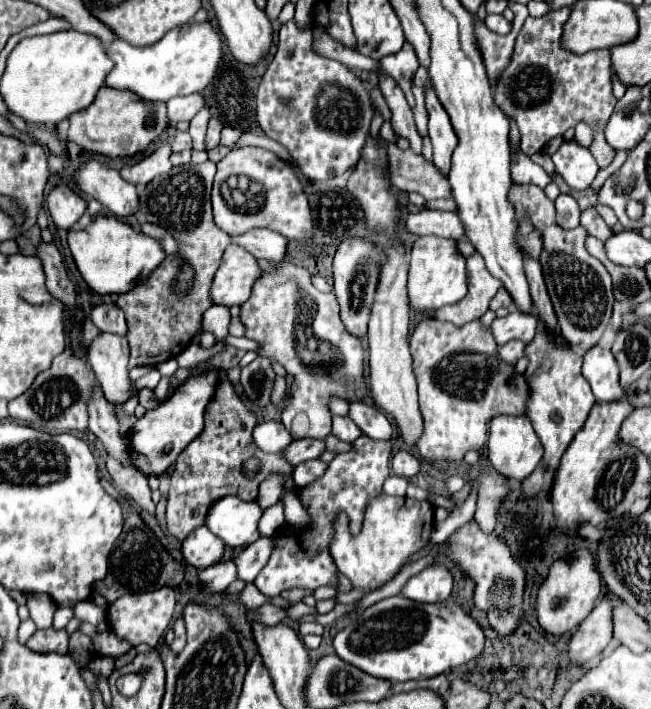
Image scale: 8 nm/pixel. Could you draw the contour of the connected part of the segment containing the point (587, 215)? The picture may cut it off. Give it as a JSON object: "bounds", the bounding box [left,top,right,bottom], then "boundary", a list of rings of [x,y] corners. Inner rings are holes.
{"bounds":[581,207,613,243],"boundary":[[[595,207],[585,209],[585,211],[581,213],[581,225],[585,227],[585,231],[587,231],[589,235],[597,237],[597,239],[603,241],[603,243],[609,239],[609,235],[613,235],[613,229],[605,225],[605,221],[599,217],[599,213],[595,211]]]}

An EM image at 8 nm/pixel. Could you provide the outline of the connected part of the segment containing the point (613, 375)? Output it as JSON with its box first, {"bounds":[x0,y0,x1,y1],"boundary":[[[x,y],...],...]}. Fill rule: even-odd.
{"bounds":[583,345,625,401],"boundary":[[[601,345],[591,347],[583,357],[583,377],[589,381],[597,401],[619,401],[625,397],[625,389],[619,385],[617,361],[609,349]]]}

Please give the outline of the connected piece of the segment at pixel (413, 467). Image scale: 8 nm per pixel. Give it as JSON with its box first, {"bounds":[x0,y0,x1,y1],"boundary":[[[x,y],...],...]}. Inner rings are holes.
{"bounds":[391,449,419,479],"boundary":[[[401,449],[393,455],[391,459],[391,469],[395,475],[399,477],[405,477],[405,479],[411,479],[419,473],[419,459],[415,453],[407,451],[407,449]]]}

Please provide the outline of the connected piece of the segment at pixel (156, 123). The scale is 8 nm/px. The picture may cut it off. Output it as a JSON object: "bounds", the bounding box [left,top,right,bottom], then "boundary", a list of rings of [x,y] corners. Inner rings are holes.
{"bounds":[67,87,167,157],"boundary":[[[101,87],[95,101],[69,119],[67,141],[79,145],[87,153],[103,157],[129,157],[143,151],[151,141],[155,141],[167,127],[167,107],[157,101],[143,101],[131,91],[117,91]]]}

